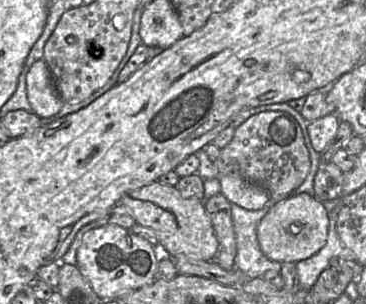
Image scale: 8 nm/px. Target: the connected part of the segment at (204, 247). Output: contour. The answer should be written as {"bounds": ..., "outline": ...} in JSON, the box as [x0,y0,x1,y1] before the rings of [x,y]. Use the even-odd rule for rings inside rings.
{"bounds":[120,182,218,261],"outline":[[[152,182],[140,189],[126,193],[120,200],[135,219],[135,223],[152,229],[169,257],[185,256],[188,258],[214,261],[218,249],[218,240],[204,202],[184,198],[176,186]]]}

